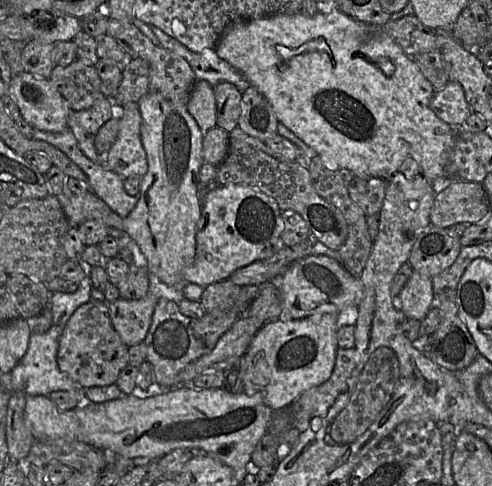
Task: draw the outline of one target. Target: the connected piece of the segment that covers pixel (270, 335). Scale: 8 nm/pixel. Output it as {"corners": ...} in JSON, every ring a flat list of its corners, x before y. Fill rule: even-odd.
{"corners":[[322,314,304,319,280,318,264,324,256,332,243,355,243,392,248,396,261,398,271,410,279,410,289,406,307,390,325,382,330,377,336,361,337,318,336,314]]}

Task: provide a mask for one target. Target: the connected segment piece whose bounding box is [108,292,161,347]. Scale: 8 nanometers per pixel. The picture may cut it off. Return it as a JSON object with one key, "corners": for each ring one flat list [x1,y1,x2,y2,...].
{"corners":[[148,292,139,300,118,298,108,303,112,325,127,347,143,342,160,298]]}

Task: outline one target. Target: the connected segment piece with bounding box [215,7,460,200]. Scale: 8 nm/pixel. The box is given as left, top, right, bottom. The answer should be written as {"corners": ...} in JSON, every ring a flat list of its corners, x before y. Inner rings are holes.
{"corners":[[337,7,326,14,323,14,321,12,318,12,314,16,308,17,300,12,297,13,287,13,284,11,280,11,276,14,273,14,271,16,266,16,266,17,259,17,255,19,250,19,250,20,238,20,233,23,231,23,226,30,223,32,221,37,219,38,215,49,217,55,224,59,226,62,228,62,230,65,232,65,235,69,237,69,239,72,241,72,250,85,256,87,269,101,271,104,273,111,276,115,276,118,279,122,281,122,285,127,287,127,291,132,293,132,299,139,301,139,307,146,312,148,317,155,321,156,322,158,326,159,329,162,334,163,337,165,337,167,340,170,347,170,351,172,352,174,356,175,357,177,360,178,380,178,385,181,387,181,387,184,393,183,399,190,402,191,404,194,405,198,407,200,417,200,421,197,423,197,426,193,431,191,431,184,433,181,441,176,444,175,444,167,447,162,447,159,449,157,449,154,455,144,455,139,456,139,456,134,458,132,458,128,460,127,452,127,448,125,447,123,443,122,441,119,439,119,436,114,433,112,431,108,431,100,434,96,435,93,435,88,432,86,432,84,428,81,428,79,422,74,418,66,415,64,413,59,408,56,403,49,391,38,389,37,386,33,381,32,379,28,382,26,371,26,370,24,362,23,353,17,341,12]]}

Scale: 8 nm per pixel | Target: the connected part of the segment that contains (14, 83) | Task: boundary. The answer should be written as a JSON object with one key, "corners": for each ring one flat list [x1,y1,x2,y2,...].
{"corners":[[28,72,12,75,8,95,18,105,23,119,33,128,54,133,68,128,68,116,73,110,48,78,35,76]]}

